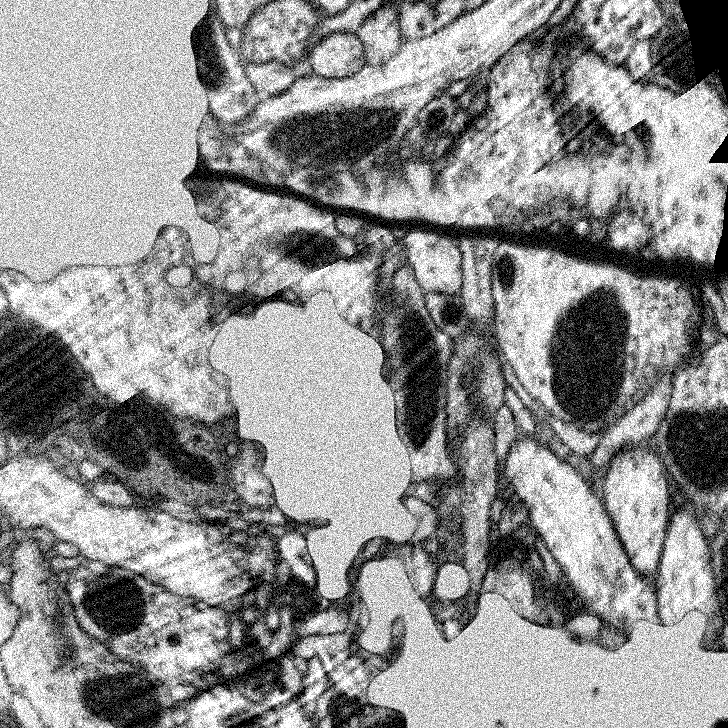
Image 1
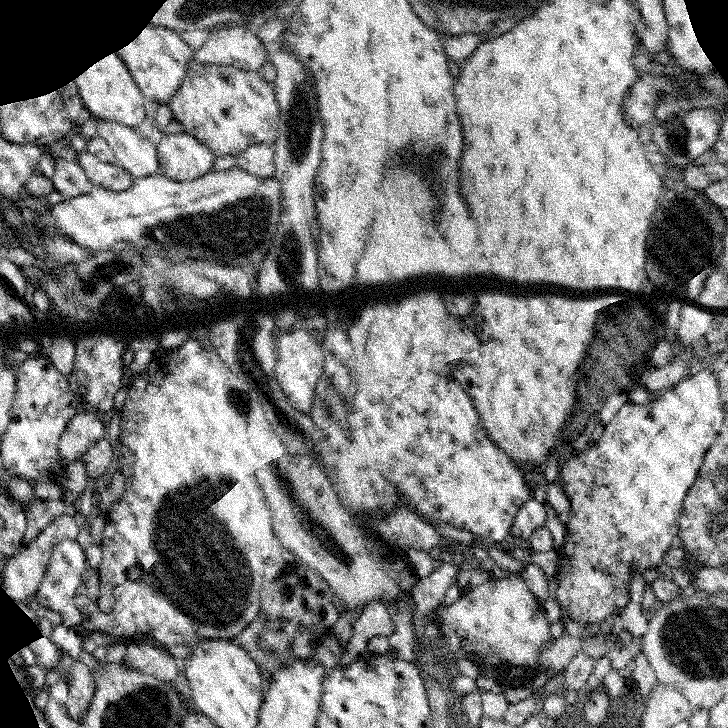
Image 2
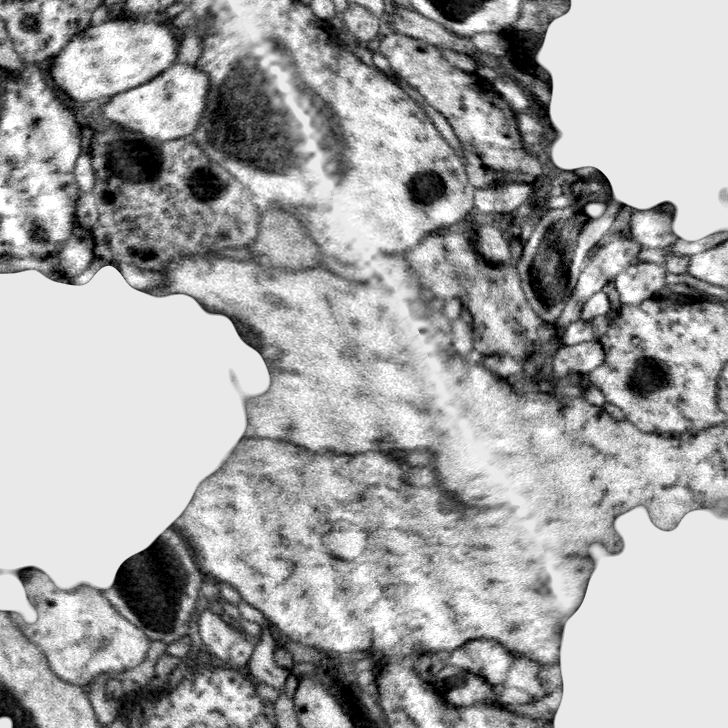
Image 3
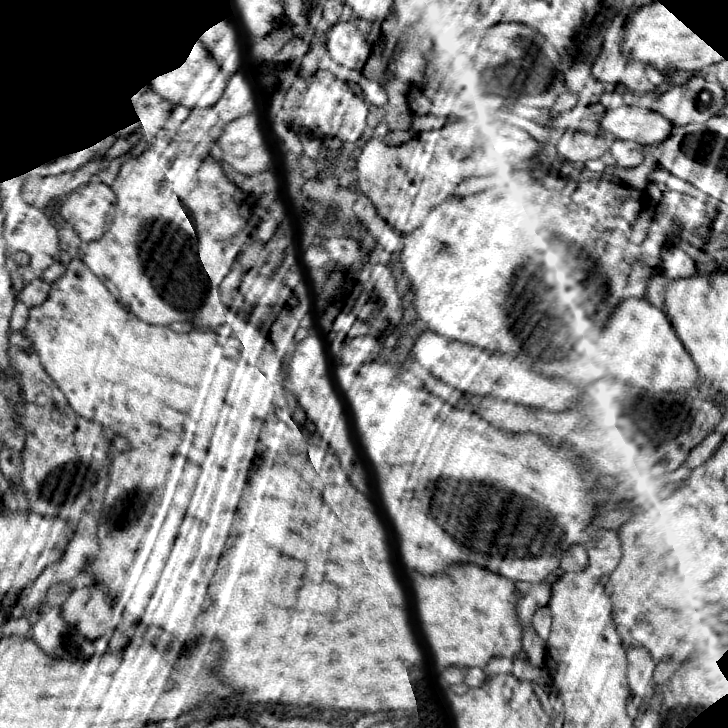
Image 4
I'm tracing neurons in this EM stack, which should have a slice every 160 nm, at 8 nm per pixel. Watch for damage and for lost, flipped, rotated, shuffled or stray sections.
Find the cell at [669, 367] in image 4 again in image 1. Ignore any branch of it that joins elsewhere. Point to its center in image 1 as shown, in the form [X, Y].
[634, 494]

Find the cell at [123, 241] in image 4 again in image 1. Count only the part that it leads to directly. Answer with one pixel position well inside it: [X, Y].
[280, 32]

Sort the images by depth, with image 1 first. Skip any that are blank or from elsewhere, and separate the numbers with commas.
1, 2, 3, 4

